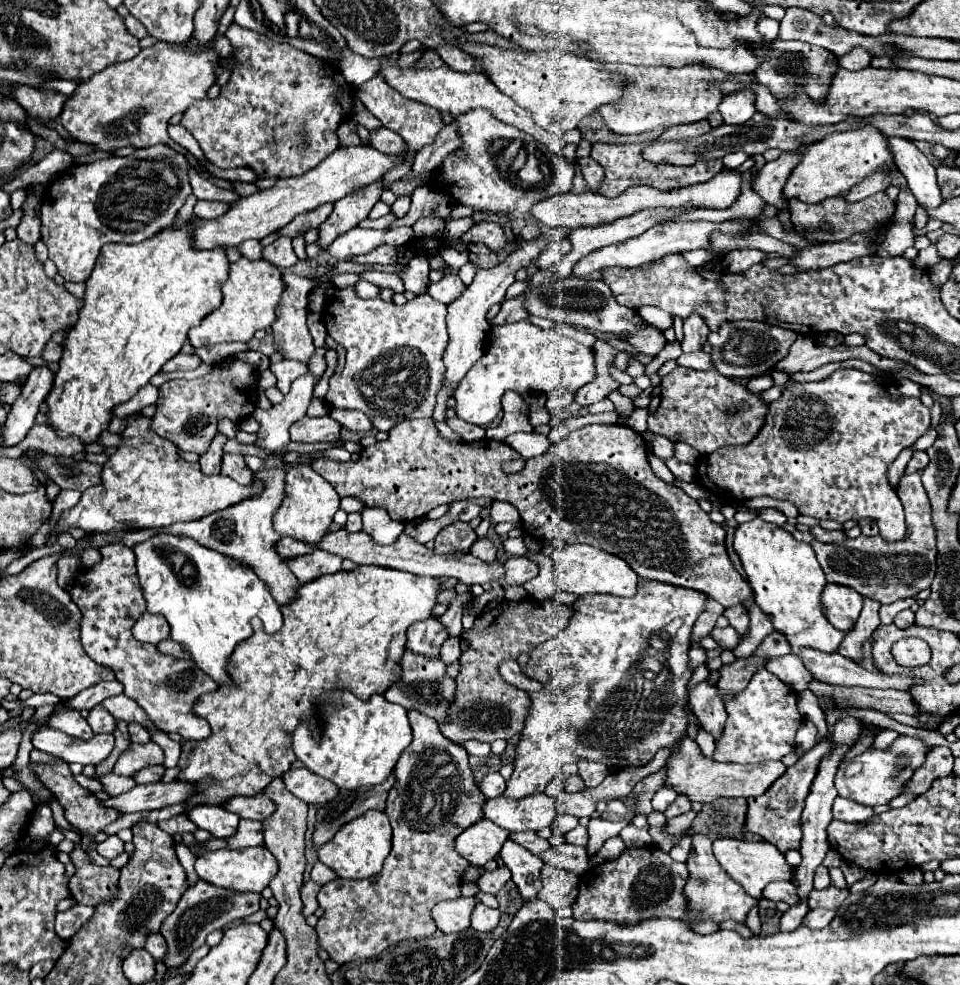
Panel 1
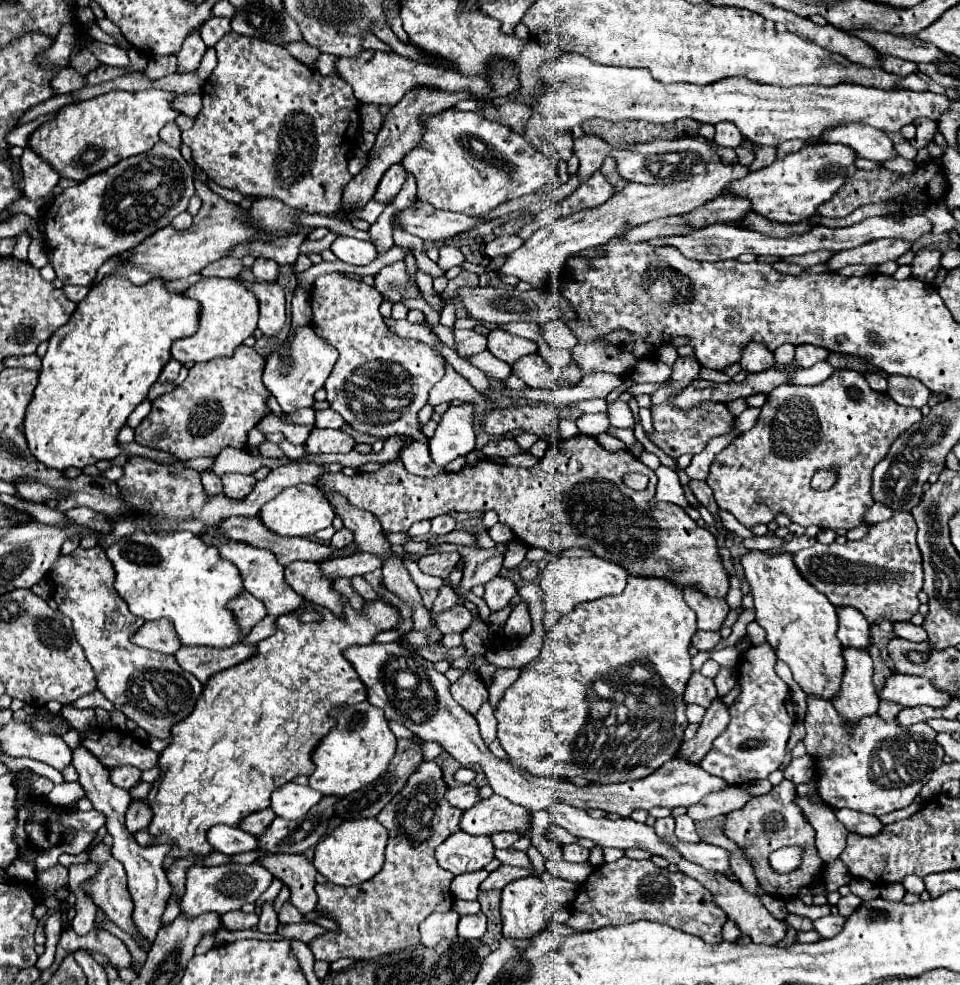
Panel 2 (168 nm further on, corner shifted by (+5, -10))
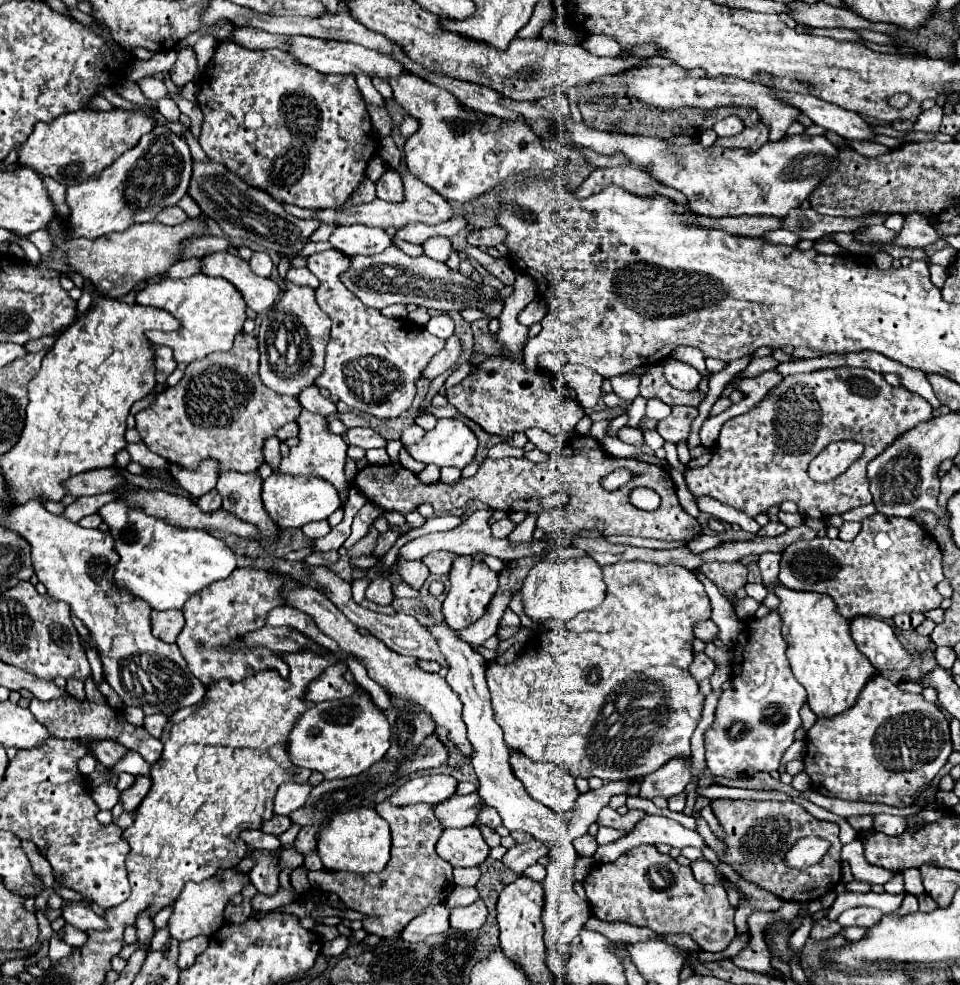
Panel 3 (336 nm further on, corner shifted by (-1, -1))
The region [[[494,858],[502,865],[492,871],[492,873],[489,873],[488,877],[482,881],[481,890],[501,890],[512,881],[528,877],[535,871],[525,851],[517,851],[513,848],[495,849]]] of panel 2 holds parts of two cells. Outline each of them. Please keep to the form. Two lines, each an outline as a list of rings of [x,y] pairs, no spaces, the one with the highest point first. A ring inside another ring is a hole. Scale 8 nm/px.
[[[495,849],[494,858],[496,858],[503,865],[512,865],[515,867],[530,868],[531,871],[535,871],[531,860],[528,858],[525,851],[517,851],[516,849]]]
[[[500,865],[496,870],[489,873],[488,877],[482,881],[481,890],[501,890],[503,887],[533,873],[530,868],[515,867],[512,865]]]

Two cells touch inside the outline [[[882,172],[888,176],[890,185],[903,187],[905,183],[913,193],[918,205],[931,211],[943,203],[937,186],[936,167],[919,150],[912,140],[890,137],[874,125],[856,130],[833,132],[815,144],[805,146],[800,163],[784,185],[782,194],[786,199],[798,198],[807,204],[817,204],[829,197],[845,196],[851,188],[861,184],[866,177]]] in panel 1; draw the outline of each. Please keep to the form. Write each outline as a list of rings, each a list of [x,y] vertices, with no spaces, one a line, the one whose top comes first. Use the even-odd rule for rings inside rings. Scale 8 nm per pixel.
[[[874,125],[856,130],[833,132],[815,144],[805,146],[800,163],[784,185],[782,194],[786,199],[798,198],[807,204],[817,204],[829,197],[845,196],[851,188],[861,184],[866,177],[882,172],[888,176],[890,185],[903,187],[904,175],[895,164],[889,138]]]
[[[890,137],[889,147],[894,153],[895,164],[904,175],[905,184],[913,193],[918,205],[925,211],[931,211],[943,203],[944,199],[937,186],[936,167],[912,140]]]

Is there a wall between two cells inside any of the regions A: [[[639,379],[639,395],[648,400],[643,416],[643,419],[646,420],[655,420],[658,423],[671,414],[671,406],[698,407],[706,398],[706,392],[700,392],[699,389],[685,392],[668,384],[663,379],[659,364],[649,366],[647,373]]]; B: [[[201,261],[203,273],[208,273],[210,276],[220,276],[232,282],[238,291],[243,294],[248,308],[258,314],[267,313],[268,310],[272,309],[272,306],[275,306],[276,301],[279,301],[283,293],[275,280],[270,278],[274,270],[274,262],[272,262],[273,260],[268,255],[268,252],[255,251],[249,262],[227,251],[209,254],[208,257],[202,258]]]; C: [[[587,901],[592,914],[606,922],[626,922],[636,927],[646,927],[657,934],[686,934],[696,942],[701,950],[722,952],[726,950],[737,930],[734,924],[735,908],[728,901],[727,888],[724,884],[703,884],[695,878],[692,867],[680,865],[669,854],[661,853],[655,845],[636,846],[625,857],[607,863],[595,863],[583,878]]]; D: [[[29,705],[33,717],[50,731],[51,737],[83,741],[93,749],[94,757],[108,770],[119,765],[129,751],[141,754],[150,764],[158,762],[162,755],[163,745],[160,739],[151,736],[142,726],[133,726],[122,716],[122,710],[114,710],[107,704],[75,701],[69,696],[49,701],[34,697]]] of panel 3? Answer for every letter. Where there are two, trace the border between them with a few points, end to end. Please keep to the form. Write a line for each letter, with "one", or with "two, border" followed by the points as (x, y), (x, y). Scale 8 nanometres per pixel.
A: two, border (647, 399), (658, 397), (670, 407)
B: two, border (249, 262), (249, 267), (257, 275), (269, 277)
C: one
D: two, border (84, 742), (86, 740), (101, 741), (111, 739), (121, 743), (128, 751)

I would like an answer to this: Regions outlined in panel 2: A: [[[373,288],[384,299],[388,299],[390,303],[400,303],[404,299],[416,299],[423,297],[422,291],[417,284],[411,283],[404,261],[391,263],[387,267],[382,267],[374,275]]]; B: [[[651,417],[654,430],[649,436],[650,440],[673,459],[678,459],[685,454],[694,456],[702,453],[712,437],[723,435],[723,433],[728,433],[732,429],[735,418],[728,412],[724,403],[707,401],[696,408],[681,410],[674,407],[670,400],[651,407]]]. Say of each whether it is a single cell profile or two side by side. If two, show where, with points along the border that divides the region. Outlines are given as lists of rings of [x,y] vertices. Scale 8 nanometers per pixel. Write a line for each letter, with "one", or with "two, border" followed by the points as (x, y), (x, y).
A: one
B: one

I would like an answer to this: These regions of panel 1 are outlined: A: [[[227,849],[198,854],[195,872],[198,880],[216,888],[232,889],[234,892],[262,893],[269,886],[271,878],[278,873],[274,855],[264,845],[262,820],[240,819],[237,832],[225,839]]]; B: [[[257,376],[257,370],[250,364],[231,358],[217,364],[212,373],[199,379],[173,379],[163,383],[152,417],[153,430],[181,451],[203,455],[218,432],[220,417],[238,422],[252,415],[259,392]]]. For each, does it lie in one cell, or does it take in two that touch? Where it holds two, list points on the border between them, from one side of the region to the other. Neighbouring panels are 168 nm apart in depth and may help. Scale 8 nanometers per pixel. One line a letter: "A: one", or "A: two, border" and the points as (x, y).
A: two, border (263, 844), (259, 843), (238, 849), (227, 849)
B: one

